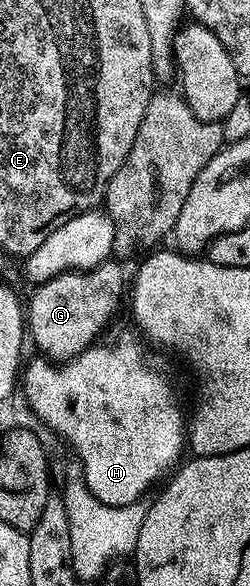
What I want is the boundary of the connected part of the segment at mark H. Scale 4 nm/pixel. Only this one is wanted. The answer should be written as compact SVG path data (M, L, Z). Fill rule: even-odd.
M124 343L121 347L100 347L93 345L87 351L83 351L76 359L71 359L65 364L57 365L43 357L36 357L32 365L25 368L22 377L22 393L28 398L30 406L40 420L54 431L61 440L66 439L76 450L76 455L80 458L80 463L84 466L82 478L84 483L96 497L111 507L125 507L130 503L137 502L141 498L140 494L147 489L151 483L156 482L172 466L176 458L180 455L180 450L186 447L186 415L180 412L180 407L176 404L176 399L172 396L172 391L168 388L168 383L156 371L151 371L144 364L144 359L140 356L140 351L132 343Z

